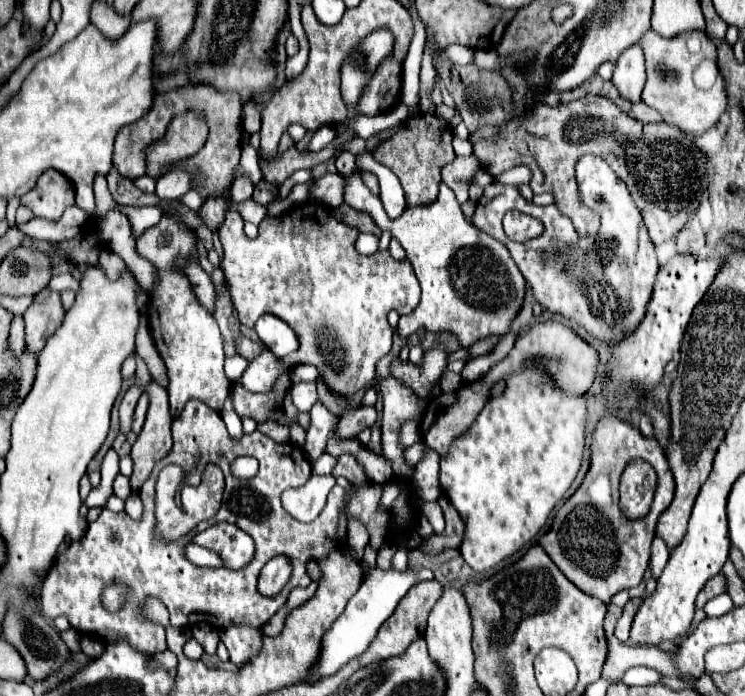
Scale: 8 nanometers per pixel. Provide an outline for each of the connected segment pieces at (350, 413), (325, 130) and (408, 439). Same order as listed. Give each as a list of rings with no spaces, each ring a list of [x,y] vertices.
[[[356,406],[346,410],[338,422],[338,438],[356,438],[364,428],[372,428],[376,424],[376,408],[374,406]]]
[[[322,126],[319,128],[314,135],[310,144],[306,146],[306,152],[318,152],[325,148],[335,138],[336,130],[333,126]]]
[[[406,422],[400,430],[400,440],[404,446],[412,446],[414,442],[420,440],[420,426],[418,422]]]

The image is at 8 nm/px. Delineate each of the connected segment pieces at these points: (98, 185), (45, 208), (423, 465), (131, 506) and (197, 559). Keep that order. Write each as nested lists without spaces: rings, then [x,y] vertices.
[[[96,176],[94,178],[94,200],[98,214],[104,216],[106,212],[112,210],[112,206],[116,206],[116,202],[112,200],[108,186],[106,186],[106,178],[104,176]]]
[[[46,170],[38,178],[34,190],[22,196],[22,204],[28,206],[34,216],[58,220],[62,212],[74,204],[74,186],[70,186],[70,180],[58,174],[58,170]]]
[[[428,450],[428,456],[416,466],[412,480],[416,484],[416,494],[426,502],[434,502],[440,496],[438,470],[440,470],[440,456],[434,450]]]
[[[136,492],[126,500],[126,514],[132,520],[140,520],[142,518],[142,500],[140,500],[140,496]]]
[[[190,544],[184,548],[184,554],[186,558],[194,564],[194,566],[222,566],[222,560],[216,552],[212,550],[206,550],[202,546],[196,546],[196,544]]]

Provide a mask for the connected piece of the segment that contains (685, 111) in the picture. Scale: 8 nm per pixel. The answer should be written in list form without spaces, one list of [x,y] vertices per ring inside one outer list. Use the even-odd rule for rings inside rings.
[[[648,30],[640,38],[640,46],[646,58],[646,84],[642,90],[642,100],[650,108],[658,110],[668,124],[680,128],[682,132],[700,136],[712,128],[728,104],[724,80],[716,64],[714,40],[698,30],[684,32],[674,38],[662,38]],[[710,104],[714,104],[714,116],[710,116]]]

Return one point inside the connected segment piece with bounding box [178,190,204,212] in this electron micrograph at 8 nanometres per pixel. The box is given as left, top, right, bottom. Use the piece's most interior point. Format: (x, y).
(191, 199)

